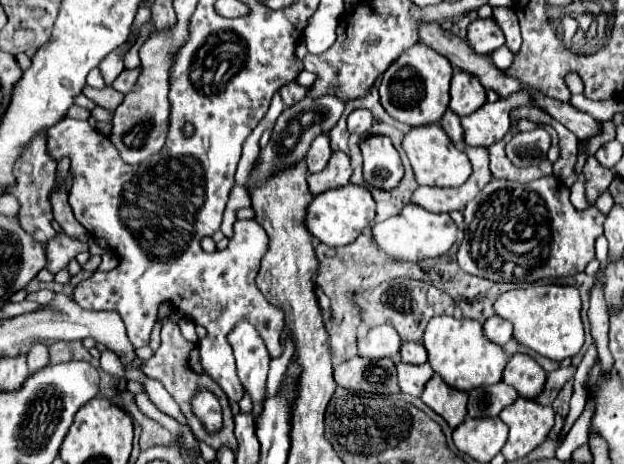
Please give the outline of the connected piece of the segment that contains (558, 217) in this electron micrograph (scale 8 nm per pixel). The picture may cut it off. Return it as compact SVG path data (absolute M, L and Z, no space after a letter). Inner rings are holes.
M554 175L550 177L540 177L532 183L514 183L514 181L498 181L492 179L464 209L464 223L462 223L462 231L464 231L464 239L462 245L458 249L458 265L472 275L490 279L490 281L504 281L504 283L536 283L540 279L556 279L556 277L568 277L568 275L576 275L582 273L586 269L586 265L594 259L594 243L596 239L602 235L602 225L604 225L604 213L598 211L598 207L588 207L584 211L578 211L576 207L572 207L570 199L568 199L568 187L556 179Z

